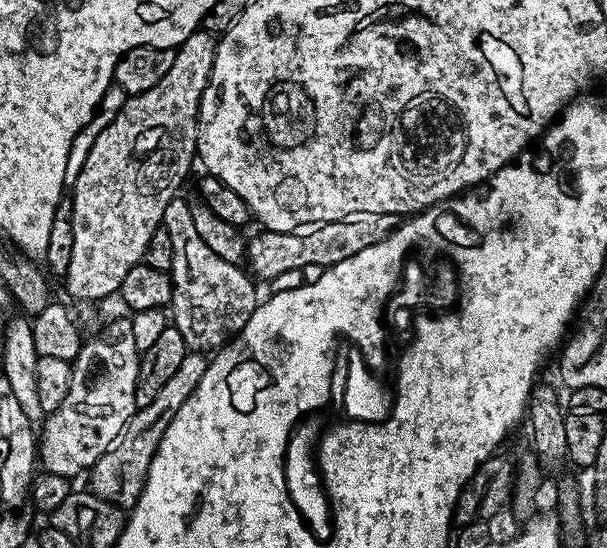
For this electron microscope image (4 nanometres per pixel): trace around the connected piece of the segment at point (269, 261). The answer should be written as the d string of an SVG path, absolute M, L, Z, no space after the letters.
M360 211L356 215L348 215L342 221L325 221L293 233L258 231L254 238L249 238L246 247L248 269L255 278L263 277L270 281L273 277L281 278L293 269L306 271L309 265L329 267L344 263L344 259L352 259L352 255L364 251L364 247L372 247L372 243L383 241L395 224L396 217L393 213Z

